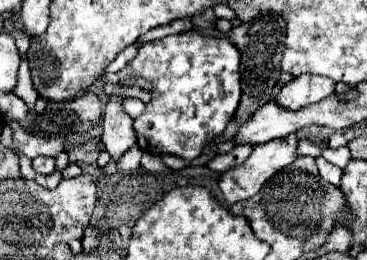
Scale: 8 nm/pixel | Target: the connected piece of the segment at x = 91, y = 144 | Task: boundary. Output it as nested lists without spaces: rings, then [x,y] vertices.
[[[95,137],[95,139],[89,139],[87,143],[84,143],[81,146],[76,146],[69,151],[71,152],[67,152],[67,154],[69,155],[70,163],[95,163],[97,161],[97,157],[99,157],[99,153],[101,153],[101,151],[99,151],[99,137]]]

